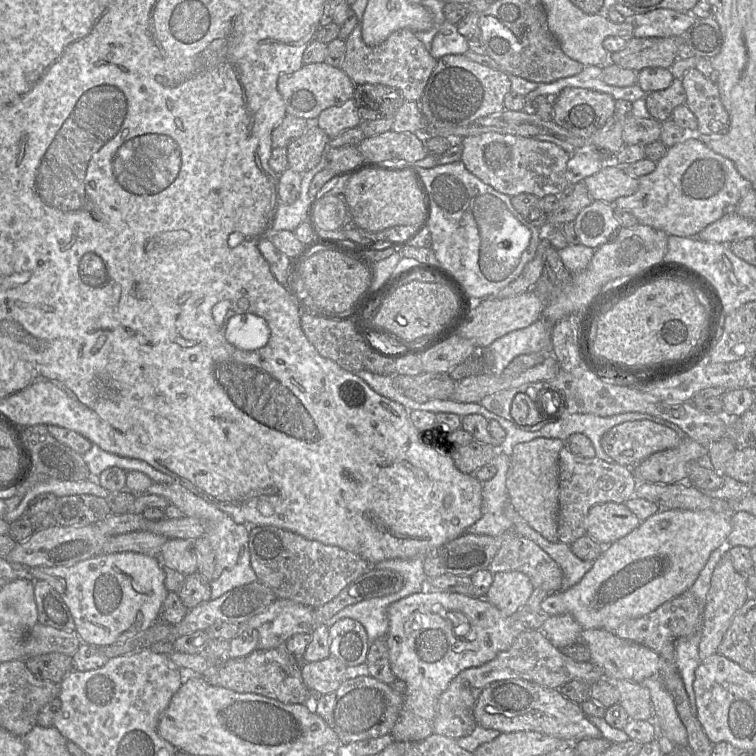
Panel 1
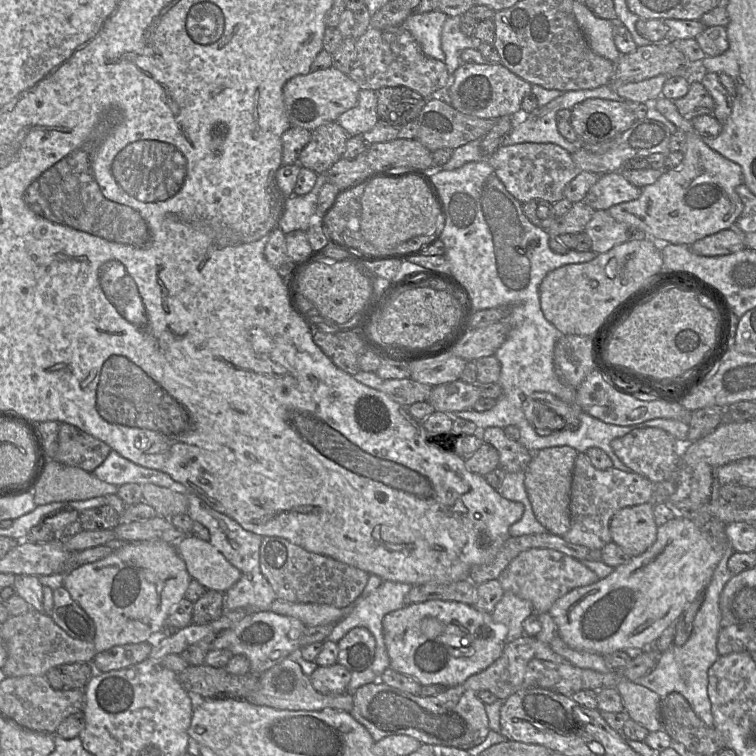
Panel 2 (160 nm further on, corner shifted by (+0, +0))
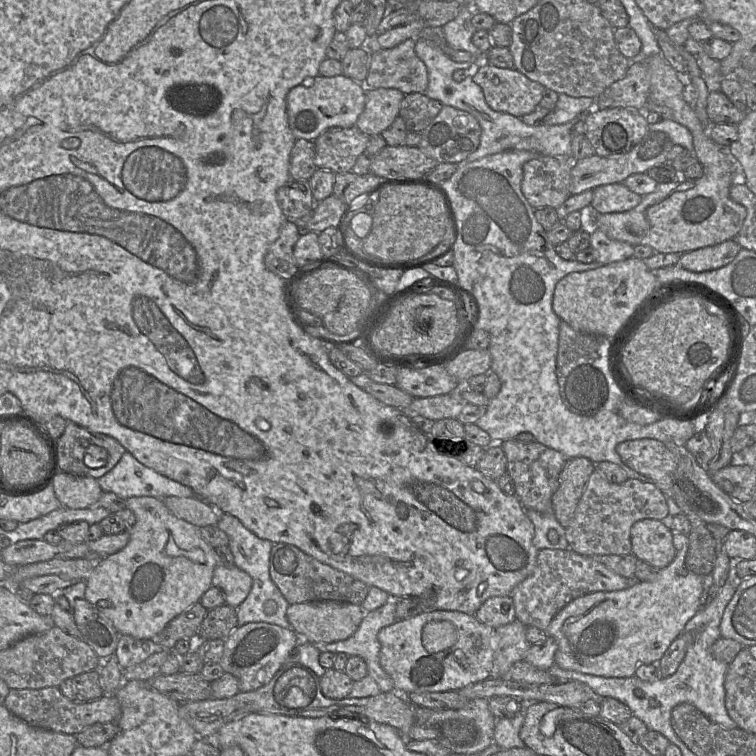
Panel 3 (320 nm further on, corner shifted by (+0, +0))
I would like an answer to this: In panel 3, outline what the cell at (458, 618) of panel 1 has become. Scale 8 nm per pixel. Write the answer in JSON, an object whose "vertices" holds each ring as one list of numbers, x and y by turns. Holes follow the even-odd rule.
{"vertices":[[429,610,382,628,378,633,380,643,380,665,392,678,396,693,408,699,407,694,413,692,446,692,459,690,469,684,490,678,493,665,494,650,492,635,496,629,479,622,475,615,452,610],[430,621,449,621,457,630,457,642,451,647,438,653,428,652,422,644,422,629]]}

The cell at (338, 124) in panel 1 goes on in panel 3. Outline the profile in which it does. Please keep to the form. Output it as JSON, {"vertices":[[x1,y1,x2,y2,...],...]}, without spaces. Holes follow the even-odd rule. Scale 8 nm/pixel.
{"vertices":[[393,88,366,90,366,102,355,126,368,136,381,134,399,116,405,94]]}

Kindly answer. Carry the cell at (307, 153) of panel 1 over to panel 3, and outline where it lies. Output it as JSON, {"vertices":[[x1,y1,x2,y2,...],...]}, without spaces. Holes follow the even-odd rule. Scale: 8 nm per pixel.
{"vertices":[[355,125,325,130,314,141,316,166,335,174,351,172,357,158,365,152,370,137]]}

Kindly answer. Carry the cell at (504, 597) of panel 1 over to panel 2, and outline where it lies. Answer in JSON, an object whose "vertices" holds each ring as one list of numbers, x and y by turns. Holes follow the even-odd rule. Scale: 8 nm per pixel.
{"vertices":[[504,592,491,615,493,622,507,627,507,643,524,635,523,621,531,614,533,606,529,601,510,592]]}

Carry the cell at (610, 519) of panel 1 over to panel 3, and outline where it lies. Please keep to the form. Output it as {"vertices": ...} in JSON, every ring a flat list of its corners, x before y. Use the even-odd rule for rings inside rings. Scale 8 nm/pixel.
{"vertices":[[655,519,637,521,630,531,631,554,657,569,663,569,676,555,672,534,663,521]]}

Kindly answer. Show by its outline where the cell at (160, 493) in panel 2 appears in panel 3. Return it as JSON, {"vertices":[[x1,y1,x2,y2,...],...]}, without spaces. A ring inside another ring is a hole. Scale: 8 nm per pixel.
{"vertices":[[168,496,162,501,174,516,197,527,216,526,220,519,213,507,198,496]]}

